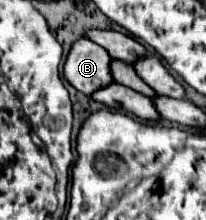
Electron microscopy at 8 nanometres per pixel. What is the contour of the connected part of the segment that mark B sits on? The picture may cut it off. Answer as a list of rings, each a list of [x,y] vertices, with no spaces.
[[[80,38],[80,40],[76,40],[74,44],[72,44],[72,48],[70,48],[70,54],[68,54],[68,58],[66,58],[66,64],[64,64],[64,78],[76,88],[76,90],[80,90],[80,92],[84,92],[84,94],[92,94],[92,92],[96,92],[98,88],[102,88],[102,86],[108,86],[110,82],[112,82],[112,76],[110,76],[110,70],[108,70],[108,66],[110,66],[110,56],[106,54],[106,50],[102,48],[102,46],[96,46],[92,40],[88,40],[88,38]]]

